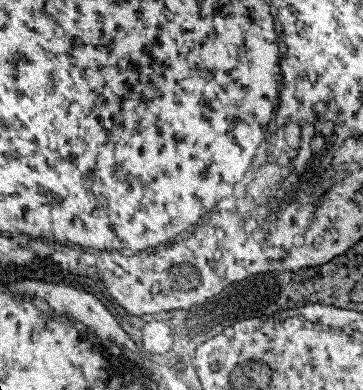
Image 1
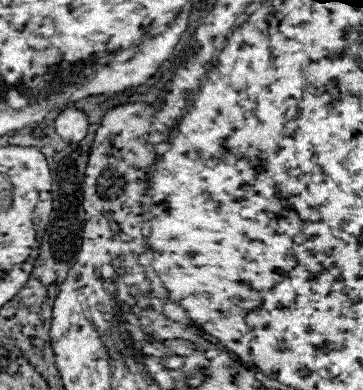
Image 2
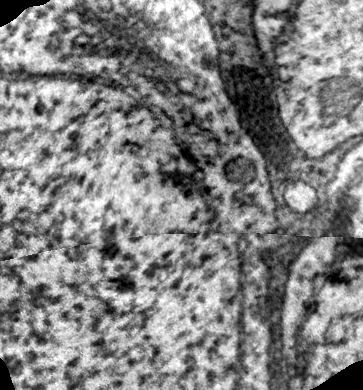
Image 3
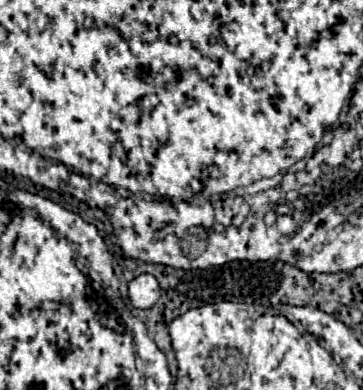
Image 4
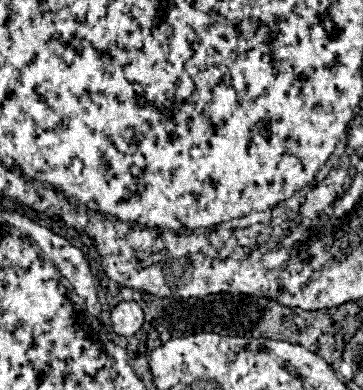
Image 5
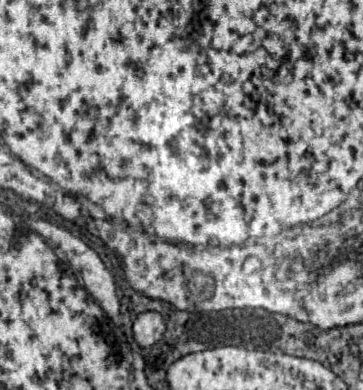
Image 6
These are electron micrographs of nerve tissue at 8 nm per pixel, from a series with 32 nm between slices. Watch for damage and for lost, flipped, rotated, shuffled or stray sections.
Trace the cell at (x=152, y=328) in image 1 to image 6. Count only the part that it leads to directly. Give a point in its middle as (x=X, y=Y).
(x=149, y=328)

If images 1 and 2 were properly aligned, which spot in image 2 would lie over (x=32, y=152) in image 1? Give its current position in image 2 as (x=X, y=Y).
(x=303, y=107)

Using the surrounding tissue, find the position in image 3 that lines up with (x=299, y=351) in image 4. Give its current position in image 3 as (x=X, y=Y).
(x=311, y=34)

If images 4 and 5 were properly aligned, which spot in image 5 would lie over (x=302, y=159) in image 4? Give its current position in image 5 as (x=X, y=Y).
(x=291, y=194)

